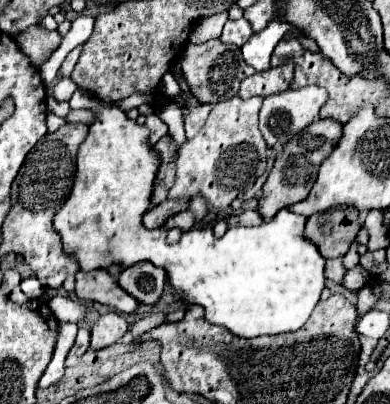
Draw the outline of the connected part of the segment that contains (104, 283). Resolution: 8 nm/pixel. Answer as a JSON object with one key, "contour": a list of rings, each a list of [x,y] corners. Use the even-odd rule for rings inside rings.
{"contour":[[[92,270],[86,274],[76,272],[74,296],[82,302],[98,302],[126,314],[132,314],[138,308],[138,302],[120,290],[116,280],[106,270]]]}

